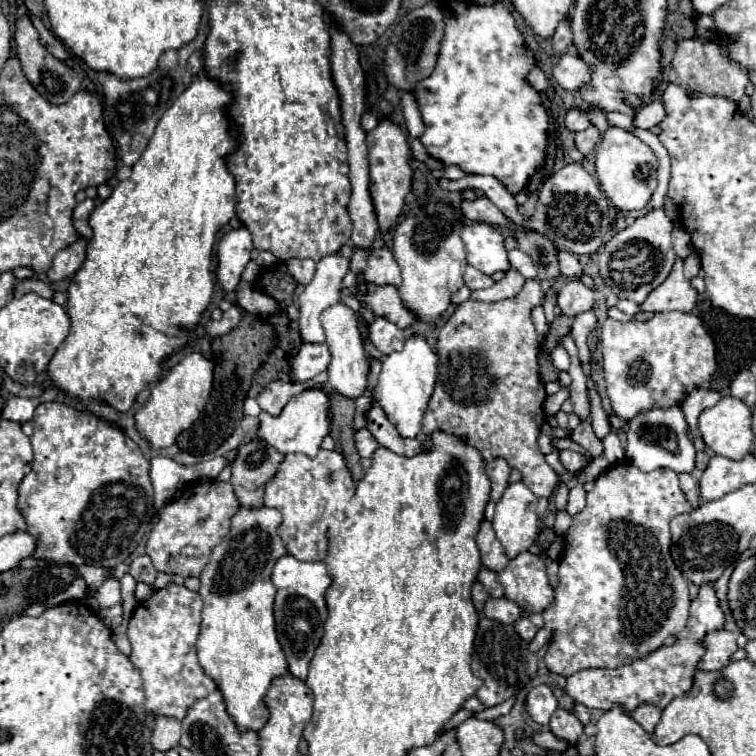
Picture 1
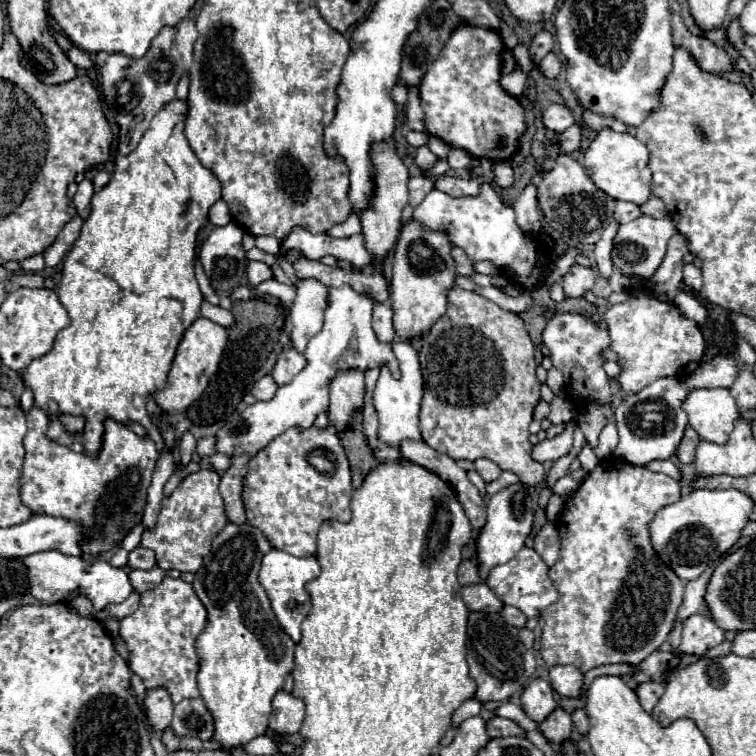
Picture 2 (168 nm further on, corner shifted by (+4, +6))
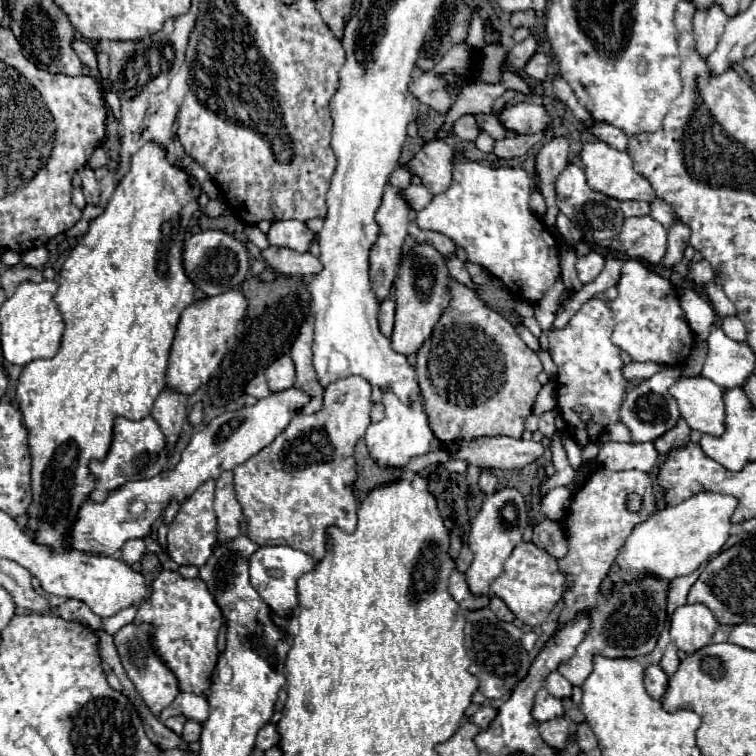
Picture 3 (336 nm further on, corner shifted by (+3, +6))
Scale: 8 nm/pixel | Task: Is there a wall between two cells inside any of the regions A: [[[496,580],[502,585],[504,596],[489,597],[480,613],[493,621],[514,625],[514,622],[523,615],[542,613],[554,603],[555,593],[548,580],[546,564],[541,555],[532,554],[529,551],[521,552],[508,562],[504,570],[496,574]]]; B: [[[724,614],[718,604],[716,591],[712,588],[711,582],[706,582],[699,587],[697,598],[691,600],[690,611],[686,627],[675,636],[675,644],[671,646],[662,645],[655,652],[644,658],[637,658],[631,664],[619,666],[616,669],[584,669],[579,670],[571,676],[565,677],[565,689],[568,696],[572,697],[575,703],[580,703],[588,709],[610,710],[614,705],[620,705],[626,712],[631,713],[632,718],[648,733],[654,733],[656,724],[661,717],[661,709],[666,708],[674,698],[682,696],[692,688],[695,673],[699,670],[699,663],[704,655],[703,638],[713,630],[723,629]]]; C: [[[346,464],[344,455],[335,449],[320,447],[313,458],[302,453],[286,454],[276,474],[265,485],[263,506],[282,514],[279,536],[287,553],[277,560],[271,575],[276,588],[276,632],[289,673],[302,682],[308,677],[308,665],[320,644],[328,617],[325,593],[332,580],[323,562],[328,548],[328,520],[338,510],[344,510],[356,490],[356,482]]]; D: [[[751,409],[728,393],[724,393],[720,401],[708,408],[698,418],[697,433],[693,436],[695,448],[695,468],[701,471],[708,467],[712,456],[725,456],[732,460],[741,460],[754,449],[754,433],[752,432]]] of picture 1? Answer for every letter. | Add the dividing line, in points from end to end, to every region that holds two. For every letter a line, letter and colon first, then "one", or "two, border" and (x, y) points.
A: two, border (502, 597), (513, 601), (523, 614)
B: two, border (661, 708), (650, 702), (643, 701), (631, 713)
C: two, border (287, 553), (306, 561), (322, 561)
D: two, border (697, 432), (705, 443), (715, 454)

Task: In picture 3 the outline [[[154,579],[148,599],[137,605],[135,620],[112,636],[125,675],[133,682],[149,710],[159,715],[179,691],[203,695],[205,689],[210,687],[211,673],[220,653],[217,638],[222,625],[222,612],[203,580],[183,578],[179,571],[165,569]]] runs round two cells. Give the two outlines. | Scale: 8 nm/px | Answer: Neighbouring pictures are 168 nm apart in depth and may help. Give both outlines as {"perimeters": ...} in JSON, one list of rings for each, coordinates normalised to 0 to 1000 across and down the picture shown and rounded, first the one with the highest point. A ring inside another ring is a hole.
{"perimeters":[[[[218,753],[204,766],[196,792],[181,800],[176,823],[204,827],[205,857],[231,890],[238,915],[269,919],[278,909],[279,890],[290,870],[287,844],[294,827],[292,806],[269,767],[242,765],[237,755]]],[[[193,823],[187,825],[165,825],[157,836],[149,839],[149,848],[155,864],[165,886],[168,897],[176,902],[179,913],[184,915],[189,929],[205,946],[210,946],[217,937],[221,937],[237,918],[237,903],[231,890],[213,872],[210,861],[202,849],[204,827]]]]}

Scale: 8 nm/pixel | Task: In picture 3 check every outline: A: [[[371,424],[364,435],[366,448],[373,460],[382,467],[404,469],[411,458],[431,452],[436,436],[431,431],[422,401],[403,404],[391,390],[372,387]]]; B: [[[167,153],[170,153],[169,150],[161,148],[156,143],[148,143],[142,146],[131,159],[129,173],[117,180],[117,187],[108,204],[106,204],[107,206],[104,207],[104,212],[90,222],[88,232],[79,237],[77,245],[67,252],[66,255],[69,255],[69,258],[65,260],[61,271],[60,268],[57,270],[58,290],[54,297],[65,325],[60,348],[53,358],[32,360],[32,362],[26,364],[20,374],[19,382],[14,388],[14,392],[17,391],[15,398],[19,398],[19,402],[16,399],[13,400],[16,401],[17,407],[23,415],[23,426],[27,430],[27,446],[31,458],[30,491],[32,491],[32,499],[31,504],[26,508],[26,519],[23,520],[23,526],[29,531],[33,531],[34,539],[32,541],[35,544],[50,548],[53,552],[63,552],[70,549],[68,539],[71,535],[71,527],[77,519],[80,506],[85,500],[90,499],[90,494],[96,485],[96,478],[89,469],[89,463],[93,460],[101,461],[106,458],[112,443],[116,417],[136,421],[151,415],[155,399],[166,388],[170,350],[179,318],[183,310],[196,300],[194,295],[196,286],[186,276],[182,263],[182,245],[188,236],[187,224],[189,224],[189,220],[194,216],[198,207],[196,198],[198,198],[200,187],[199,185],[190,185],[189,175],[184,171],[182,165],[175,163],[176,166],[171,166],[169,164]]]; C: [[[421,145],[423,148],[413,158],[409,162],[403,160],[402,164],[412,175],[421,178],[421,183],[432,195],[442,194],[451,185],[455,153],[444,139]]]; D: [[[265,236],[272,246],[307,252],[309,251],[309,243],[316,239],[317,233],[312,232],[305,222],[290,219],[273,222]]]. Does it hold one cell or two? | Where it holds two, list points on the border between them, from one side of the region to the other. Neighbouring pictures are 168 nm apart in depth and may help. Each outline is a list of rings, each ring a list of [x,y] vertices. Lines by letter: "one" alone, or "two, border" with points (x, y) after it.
A: two, border (384, 389), (382, 397), (384, 406), (383, 416), (379, 421), (372, 423)
B: one
C: one
D: one

